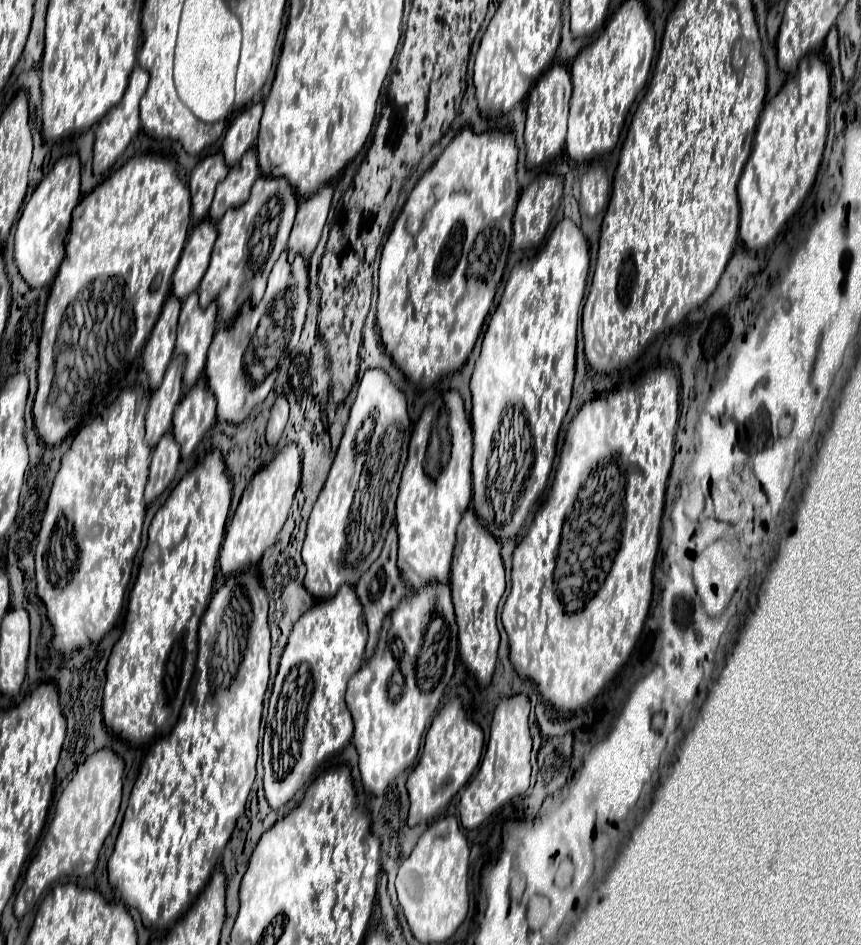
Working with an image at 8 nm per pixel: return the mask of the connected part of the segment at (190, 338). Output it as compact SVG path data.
M191 293L181 307L177 347L175 353L185 357L183 365L183 393L187 393L203 375L207 349L215 335L215 303L211 307L199 305L199 295Z

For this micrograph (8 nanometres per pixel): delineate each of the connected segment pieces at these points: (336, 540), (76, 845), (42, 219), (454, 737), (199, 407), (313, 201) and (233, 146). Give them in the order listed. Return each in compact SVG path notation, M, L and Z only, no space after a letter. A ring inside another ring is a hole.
M355 399L349 419L345 426L345 433L341 439L341 445L337 449L333 467L329 471L327 483L321 489L321 495L311 511L309 517L309 525L307 525L307 537L305 537L305 545L303 545L303 561L307 565L307 575L305 575L305 589L319 599L331 597L335 595L335 591L345 583L345 575L341 575L341 559L343 559L343 539L345 539L345 527L347 527L347 519L349 519L349 511L351 511L351 503L353 503L353 495L357 489L355 483L355 435L361 429L361 423L366 418L373 417L373 404L357 403Z
M101 749L93 753L77 769L77 773L69 781L57 803L55 817L45 833L45 839L37 855L27 867L25 881L15 899L15 915L19 919L27 913L27 909L37 905L47 887L51 887L51 883L57 881L61 875L71 875L75 871L79 871L79 875L89 875L95 869L101 845L109 835L119 813L121 789L123 789L121 777L123 777L123 761L111 749Z
M67 155L61 157L55 167L45 175L39 183L27 205L23 207L21 219L17 221L15 231L15 263L23 281L33 287L41 289L51 285L57 269L65 257L65 235L69 233L71 213L79 203L81 189L79 189L79 157Z
M453 699L449 701L433 719L425 747L421 751L421 759L411 771L407 779L407 791L409 791L409 821L413 825L429 821L437 815L441 807L445 807L459 789L471 779L475 769L479 767L483 755L483 731L477 723L467 719L461 701Z
M205 379L181 399L179 407L175 407L173 419L173 435L175 441L181 445L181 457L189 459L203 439L203 435L215 423L215 397L207 389Z
M327 185L299 205L295 227L289 237L289 261L293 261L297 255L301 255L305 261L311 259L329 215L331 195L333 189Z
M255 103L249 109L251 117L235 117L231 125L227 127L225 139L223 139L223 157L229 167L239 163L243 153L253 147L257 133L259 133L259 121L263 113L263 103Z

